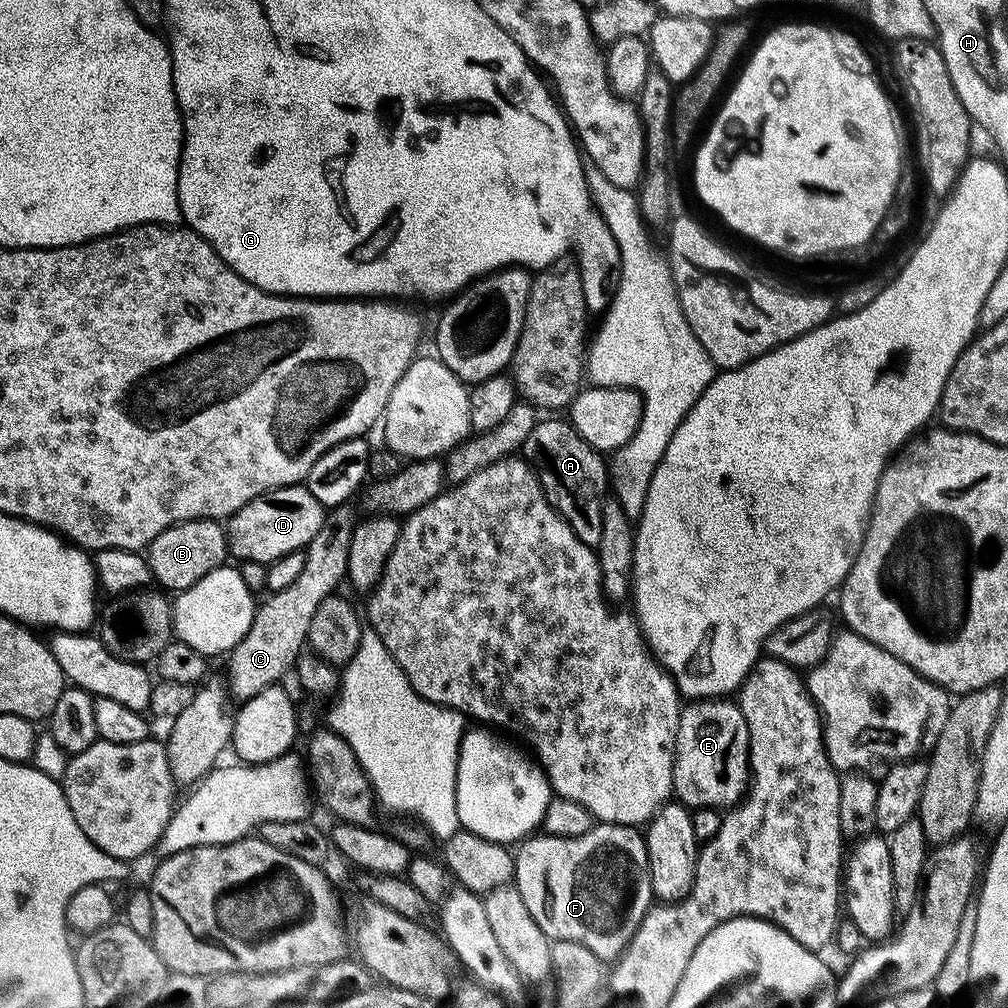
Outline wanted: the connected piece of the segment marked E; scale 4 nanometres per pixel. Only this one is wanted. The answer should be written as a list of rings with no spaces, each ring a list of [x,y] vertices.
[[[732,698],[694,700],[685,703],[678,718],[678,734],[672,767],[675,799],[689,810],[736,807],[750,783],[748,727],[739,703]]]

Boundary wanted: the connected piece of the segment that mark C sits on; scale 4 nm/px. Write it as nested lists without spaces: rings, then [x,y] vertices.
[[[340,502],[327,509],[318,534],[314,534],[314,538],[307,548],[303,549],[304,561],[298,578],[294,578],[294,582],[290,582],[290,586],[286,586],[286,590],[278,590],[265,595],[265,600],[261,599],[257,603],[254,622],[250,622],[250,630],[246,630],[246,638],[242,638],[242,642],[238,642],[238,646],[234,646],[232,651],[227,653],[228,676],[226,675],[226,680],[230,685],[231,695],[235,699],[237,696],[237,701],[249,700],[262,694],[262,690],[279,685],[283,681],[280,679],[287,672],[289,675],[295,669],[296,658],[305,647],[310,622],[314,622],[314,613],[317,612],[318,606],[322,606],[324,599],[339,589],[336,587],[340,583],[345,583],[348,575],[348,559],[350,558],[350,538],[358,523],[357,509],[355,507],[352,509],[350,505],[351,503],[348,502]]]

